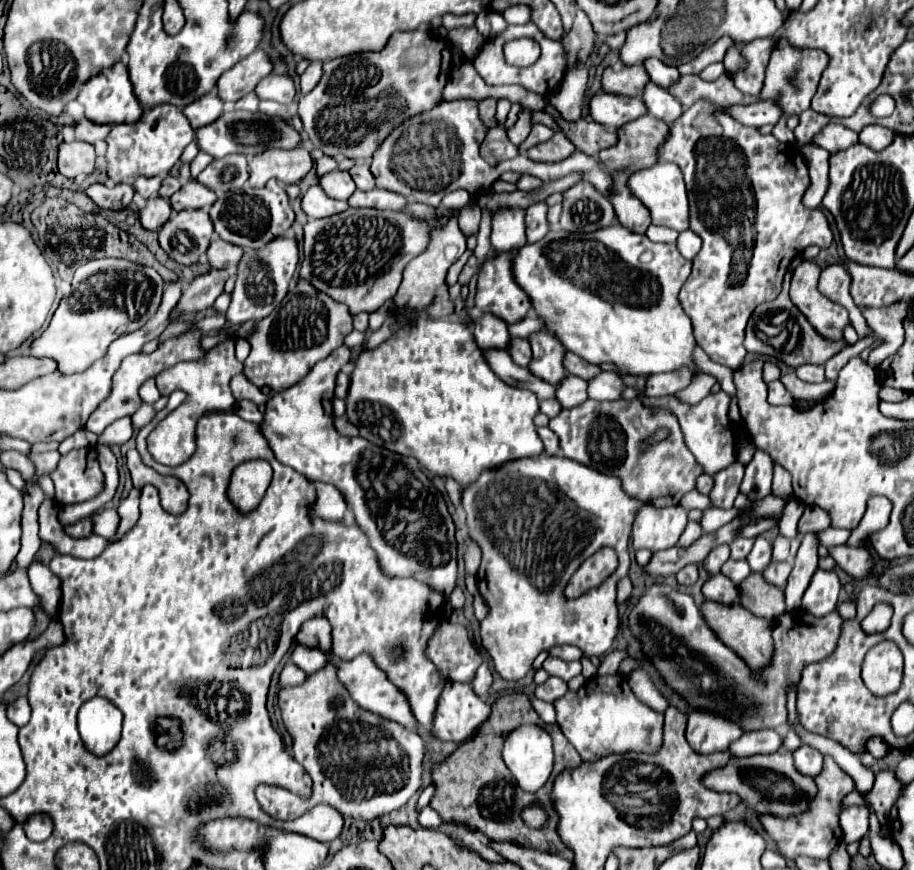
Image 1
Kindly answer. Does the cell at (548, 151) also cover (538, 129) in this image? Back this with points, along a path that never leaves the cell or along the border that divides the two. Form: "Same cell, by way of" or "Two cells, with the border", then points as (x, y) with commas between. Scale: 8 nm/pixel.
Two cells, with the border (525, 153), (526, 151), (529, 151), (533, 146), (537, 146), (537, 144), (542, 144), (543, 142), (550, 140), (555, 135), (555, 131)

